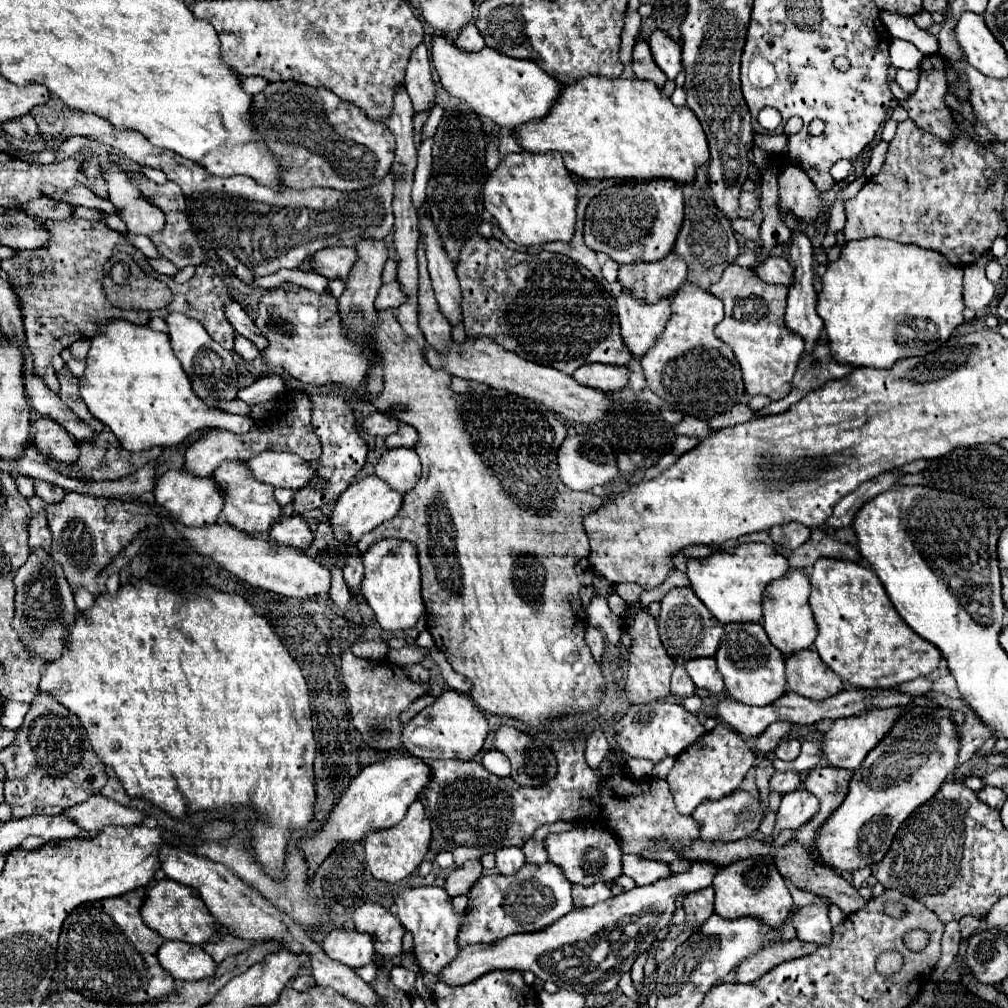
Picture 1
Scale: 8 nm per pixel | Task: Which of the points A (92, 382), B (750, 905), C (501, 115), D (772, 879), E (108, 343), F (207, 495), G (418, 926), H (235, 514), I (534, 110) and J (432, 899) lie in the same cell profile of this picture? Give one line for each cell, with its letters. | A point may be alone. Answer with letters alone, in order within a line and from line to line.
A E
B D
C I
F
G J
H

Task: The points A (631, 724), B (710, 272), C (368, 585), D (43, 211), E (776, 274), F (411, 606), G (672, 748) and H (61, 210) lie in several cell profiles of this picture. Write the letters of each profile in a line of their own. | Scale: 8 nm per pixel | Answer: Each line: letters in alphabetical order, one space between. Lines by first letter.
A G
B
C F
D H
E

